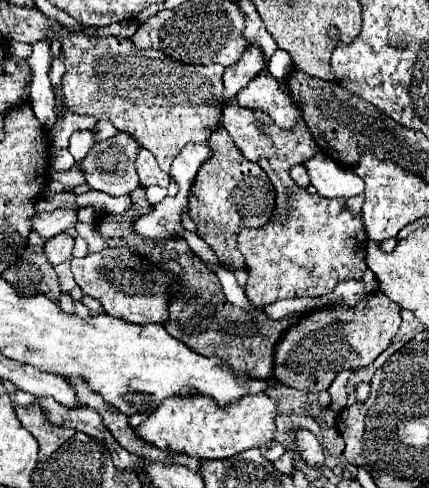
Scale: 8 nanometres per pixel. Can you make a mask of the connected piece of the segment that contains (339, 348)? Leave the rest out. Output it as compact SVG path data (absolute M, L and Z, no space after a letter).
M371 292L355 306L331 308L331 312L311 312L299 324L291 326L277 344L273 376L297 390L325 390L341 370L369 366L389 348L399 326L401 308L383 292Z

